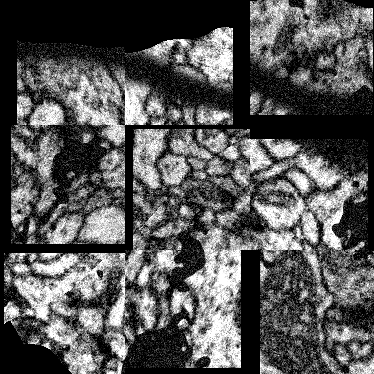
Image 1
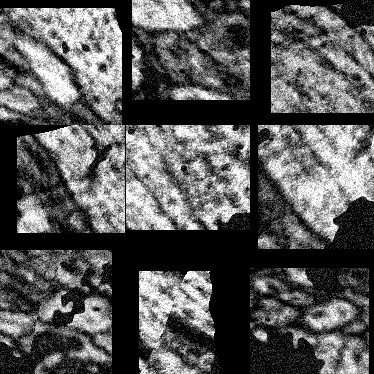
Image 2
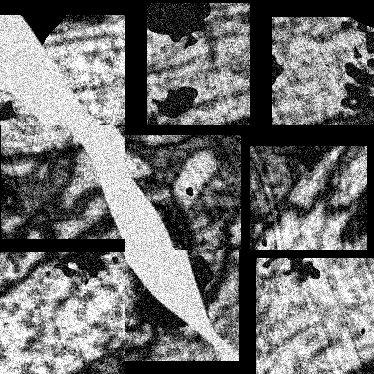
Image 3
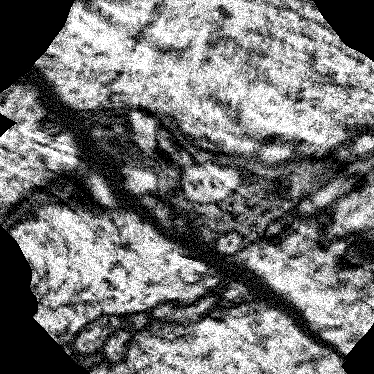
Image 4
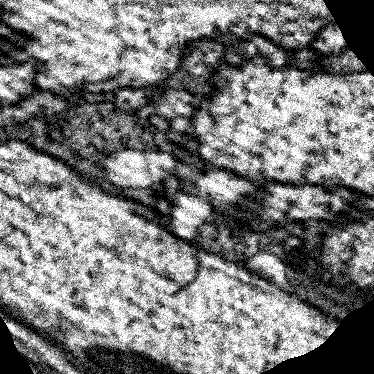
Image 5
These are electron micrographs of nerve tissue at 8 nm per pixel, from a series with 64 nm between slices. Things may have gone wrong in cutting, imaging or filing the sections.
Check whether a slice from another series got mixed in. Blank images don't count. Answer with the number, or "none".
1

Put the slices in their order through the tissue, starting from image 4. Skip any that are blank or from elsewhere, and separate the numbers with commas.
4, 5, 3, 2

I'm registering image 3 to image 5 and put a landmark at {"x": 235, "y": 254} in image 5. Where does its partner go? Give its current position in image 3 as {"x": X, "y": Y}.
{"x": 51, "y": 155}

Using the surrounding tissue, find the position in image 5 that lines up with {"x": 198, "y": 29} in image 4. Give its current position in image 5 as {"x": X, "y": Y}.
{"x": 94, "y": 291}

